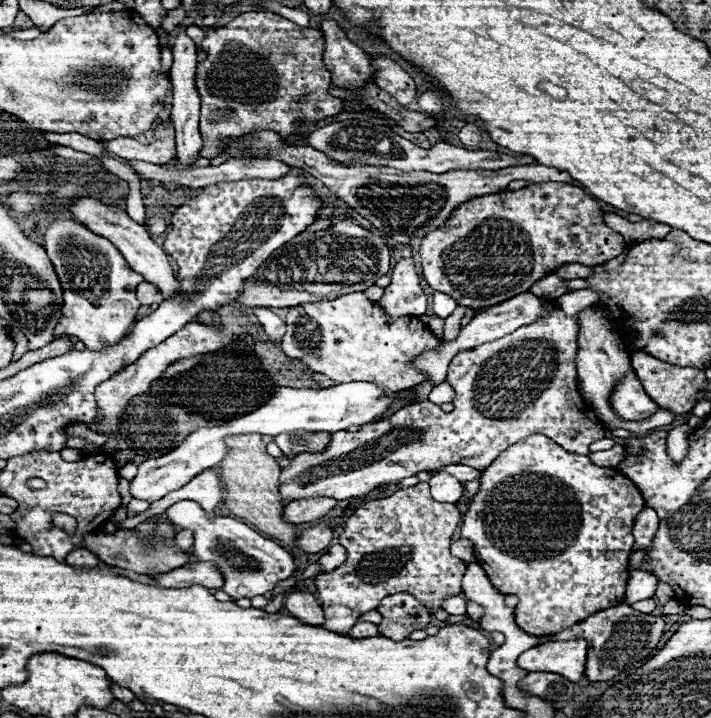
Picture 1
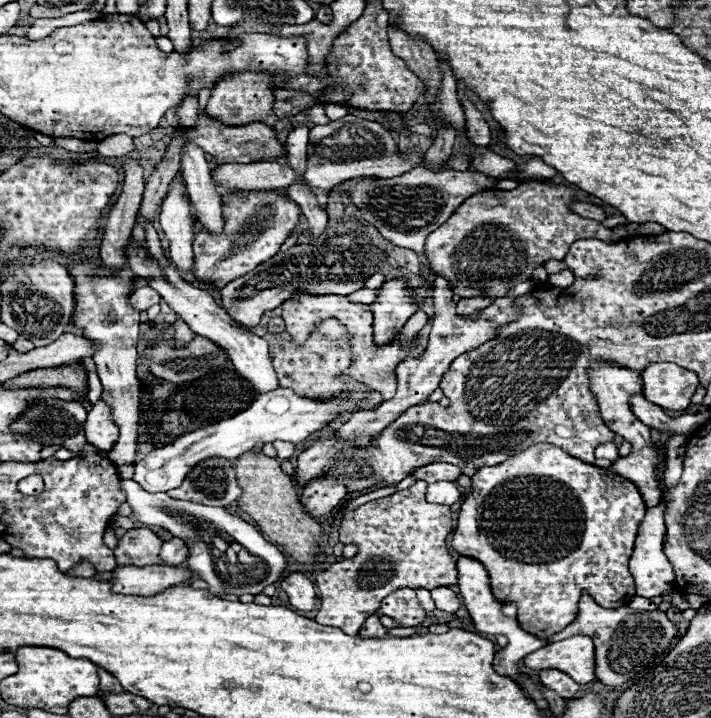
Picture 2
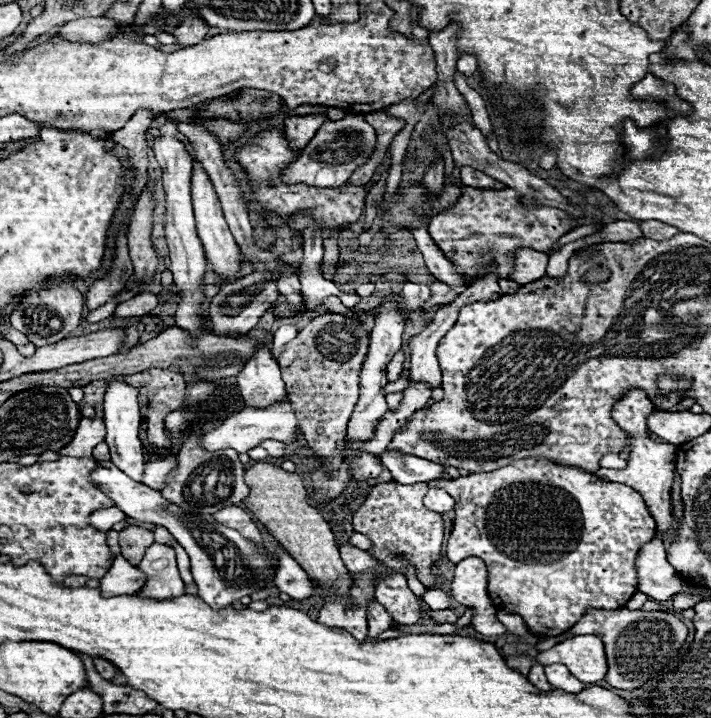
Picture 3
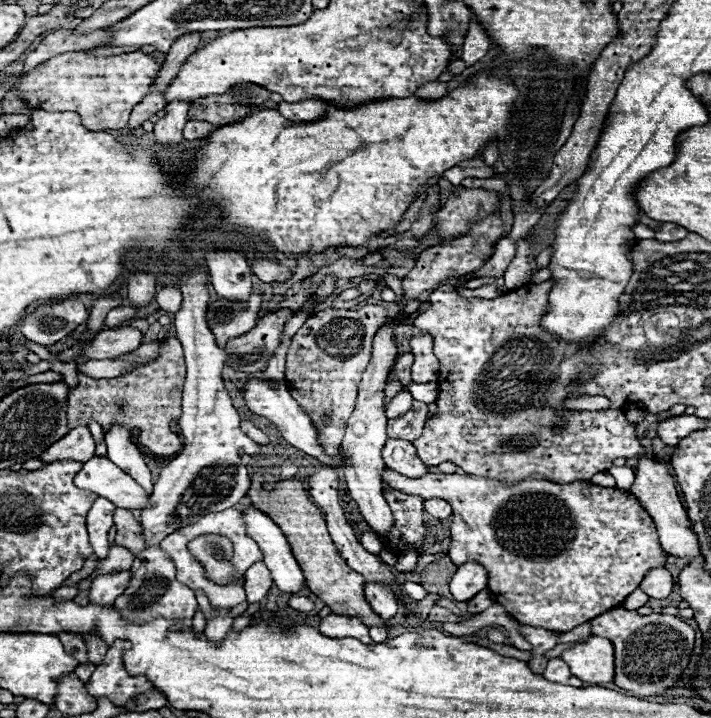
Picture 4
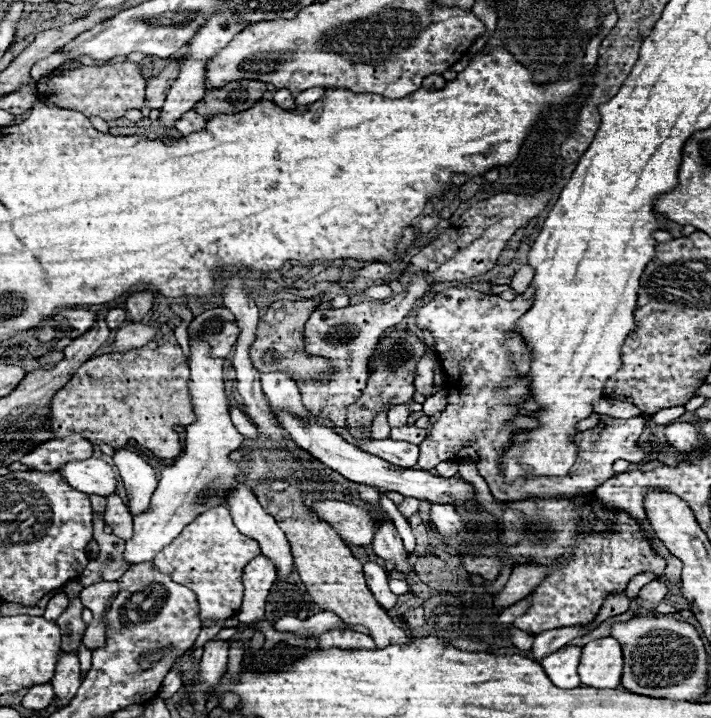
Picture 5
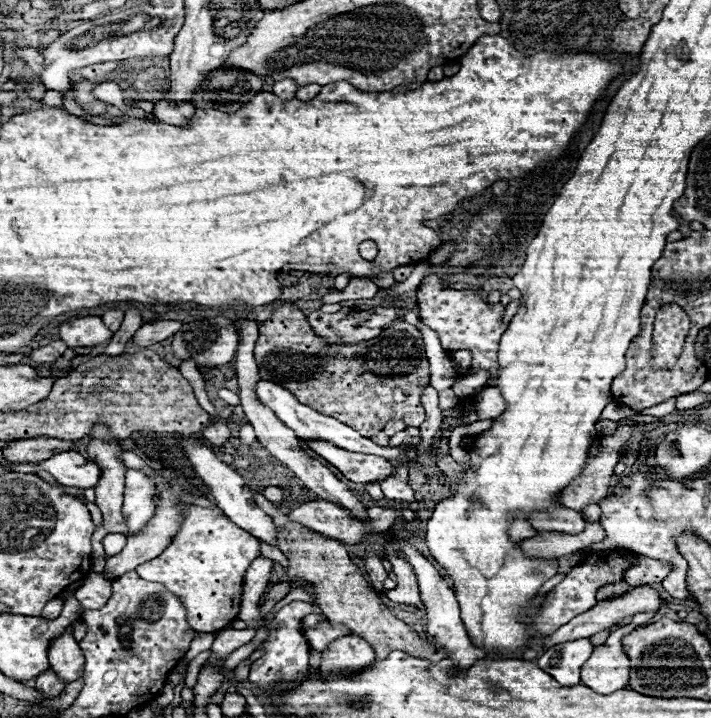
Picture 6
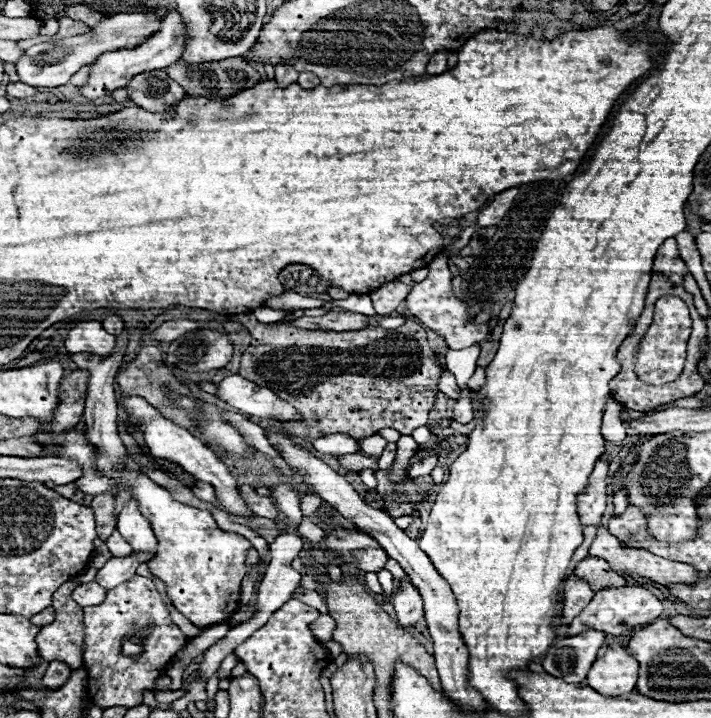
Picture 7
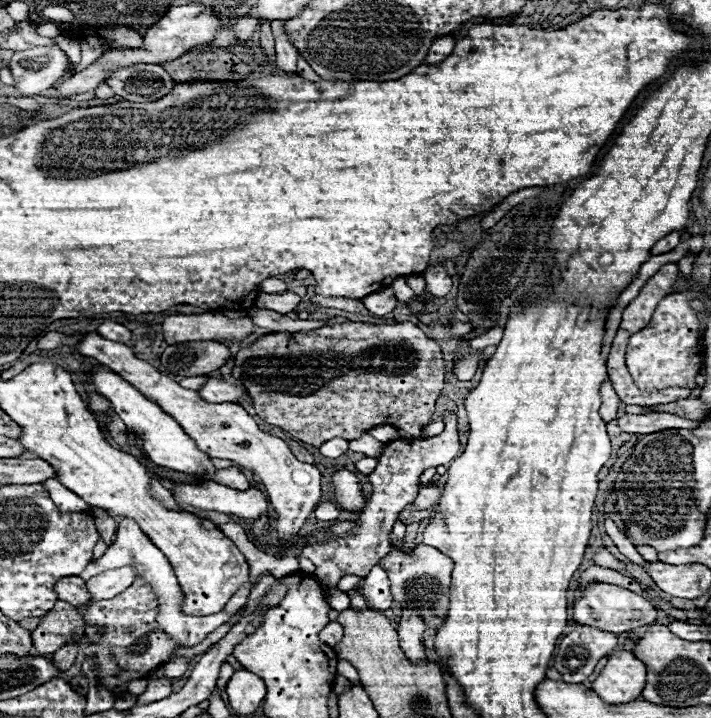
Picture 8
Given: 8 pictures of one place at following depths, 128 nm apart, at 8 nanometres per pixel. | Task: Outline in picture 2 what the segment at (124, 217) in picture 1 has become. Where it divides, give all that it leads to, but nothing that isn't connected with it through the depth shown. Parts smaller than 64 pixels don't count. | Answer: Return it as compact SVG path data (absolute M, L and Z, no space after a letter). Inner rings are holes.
M130 244L128 246L128 264L130 264L130 268L136 276L152 278L150 286L172 306L172 310L190 326L190 330L194 334L210 338L212 342L216 342L218 346L222 346L228 352L228 358L232 360L236 372L240 376L244 376L248 382L252 382L252 388L256 390L256 394L276 390L278 378L276 378L272 358L270 358L270 352L268 352L268 342L264 338L260 338L260 336L252 334L248 328L232 322L232 318L228 318L228 314L214 302L214 298L208 292L186 282L174 266L170 266L168 270L162 270L156 264L156 260L146 260L146 248L138 250Z

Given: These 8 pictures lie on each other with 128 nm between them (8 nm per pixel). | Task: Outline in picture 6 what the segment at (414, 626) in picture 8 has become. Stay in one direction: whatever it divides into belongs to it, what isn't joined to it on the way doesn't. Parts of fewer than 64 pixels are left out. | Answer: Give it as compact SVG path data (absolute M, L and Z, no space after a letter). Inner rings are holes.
M386 548L384 550L384 558L388 558L392 562L394 574L398 576L398 586L392 590L384 590L384 596L396 604L404 604L404 606L416 606L420 604L420 592L418 592L418 582L416 582L416 574L412 570L412 566L408 566L406 562L398 560L396 550L394 548Z

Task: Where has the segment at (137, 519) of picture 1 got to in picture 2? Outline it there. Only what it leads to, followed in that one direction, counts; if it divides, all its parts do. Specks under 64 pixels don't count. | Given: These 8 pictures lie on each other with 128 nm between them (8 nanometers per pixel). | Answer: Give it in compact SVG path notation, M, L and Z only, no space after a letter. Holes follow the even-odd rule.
M206 458L188 472L176 490L168 490L170 498L188 500L204 506L230 506L240 498L240 486L234 476L234 462L226 458Z

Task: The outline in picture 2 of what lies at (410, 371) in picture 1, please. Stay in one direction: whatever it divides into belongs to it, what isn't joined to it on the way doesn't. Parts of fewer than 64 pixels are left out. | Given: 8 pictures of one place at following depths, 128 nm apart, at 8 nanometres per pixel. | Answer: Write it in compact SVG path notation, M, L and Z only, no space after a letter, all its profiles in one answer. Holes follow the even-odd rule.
M292 294L292 298L288 298L288 302L282 304L284 312L282 318L286 322L286 330L288 334L292 334L292 340L302 344L308 334L316 328L318 322L326 320L326 318L338 318L344 326L348 326L348 332L352 334L352 352L354 352L354 362L352 366L346 370L348 376L356 378L358 382L364 382L370 390L376 390L384 396L384 400L392 398L396 392L396 366L398 362L402 362L416 346L416 340L406 346L400 348L398 340L394 340L388 346L376 346L372 340L372 312L368 310L368 306L364 304L354 304L348 302L346 296L334 296L334 294L326 294L326 296L314 296L314 294Z

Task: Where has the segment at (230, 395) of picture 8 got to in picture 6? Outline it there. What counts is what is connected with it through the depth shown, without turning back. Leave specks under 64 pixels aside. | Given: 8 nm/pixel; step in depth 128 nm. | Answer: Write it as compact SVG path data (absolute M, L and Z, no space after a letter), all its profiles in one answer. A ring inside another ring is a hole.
M260 380L260 382L256 384L256 396L258 396L258 400L260 400L264 406L268 406L268 408L276 414L276 418L280 418L288 428L292 428L292 430L298 434L298 438L302 438L302 440L324 440L324 442L332 442L334 446L340 446L342 450L348 450L348 452L374 454L374 456L382 456L382 458L386 458L386 460L400 460L400 458L402 458L400 446L390 448L390 446L378 446L378 444L374 444L370 438L360 436L356 430L344 426L342 422L338 422L338 420L334 420L334 418L328 418L328 416L322 416L322 414L318 414L316 410L312 410L310 406L300 404L300 402L298 402L288 390L284 390L282 386L276 386L276 384L272 384L272 382L262 382L262 380Z

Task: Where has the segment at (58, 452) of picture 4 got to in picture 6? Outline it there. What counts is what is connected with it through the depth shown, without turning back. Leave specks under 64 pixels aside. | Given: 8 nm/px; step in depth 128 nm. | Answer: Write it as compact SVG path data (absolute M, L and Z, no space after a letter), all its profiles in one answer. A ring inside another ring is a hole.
M22 438L22 440L12 440L2 448L4 458L10 462L42 462L56 452L72 450L72 442L56 440L56 438Z

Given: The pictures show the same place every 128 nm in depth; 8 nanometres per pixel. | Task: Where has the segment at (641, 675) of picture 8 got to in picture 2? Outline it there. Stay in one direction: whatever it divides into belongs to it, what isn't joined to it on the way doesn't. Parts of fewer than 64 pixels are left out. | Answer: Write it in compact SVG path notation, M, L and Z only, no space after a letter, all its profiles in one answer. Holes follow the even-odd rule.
M572 636L554 644L548 644L524 658L524 664L532 670L556 668L566 672L578 684L596 680L594 642L590 636Z

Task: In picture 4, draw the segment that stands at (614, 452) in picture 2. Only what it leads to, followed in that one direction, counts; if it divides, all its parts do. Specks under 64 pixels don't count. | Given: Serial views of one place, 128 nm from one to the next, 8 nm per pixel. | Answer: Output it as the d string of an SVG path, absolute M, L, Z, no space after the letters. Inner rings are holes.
M612 466L608 468L608 472L616 478L620 490L630 490L632 488L632 482L634 482L634 470L628 468L628 466Z

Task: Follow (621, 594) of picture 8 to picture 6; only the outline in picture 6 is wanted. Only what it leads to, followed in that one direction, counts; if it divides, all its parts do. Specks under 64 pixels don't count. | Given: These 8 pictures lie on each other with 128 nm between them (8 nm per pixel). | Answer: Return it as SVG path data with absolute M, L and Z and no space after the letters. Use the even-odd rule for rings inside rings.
M636 586L632 588L630 592L624 592L622 596L616 596L616 598L608 598L608 600L600 600L596 602L596 606L592 606L592 610L572 618L568 624L564 624L560 630L556 630L552 636L546 638L544 642L544 648L552 648L560 642L568 642L568 640L580 640L580 638L590 638L592 634L596 632L602 632L602 630L614 630L618 628L618 622L628 618L628 616L634 616L634 614L640 614L640 612L658 612L660 608L660 594L650 588L650 586Z

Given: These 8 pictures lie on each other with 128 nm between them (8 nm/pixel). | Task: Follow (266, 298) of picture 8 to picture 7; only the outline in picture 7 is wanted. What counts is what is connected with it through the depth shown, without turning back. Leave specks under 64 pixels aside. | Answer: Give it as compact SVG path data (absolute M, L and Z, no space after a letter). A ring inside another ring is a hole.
M284 290L280 296L268 298L268 302L266 302L264 306L266 306L266 308L272 308L272 310L296 310L296 308L308 310L308 308L320 308L322 304L324 304L322 300L300 296L300 294L294 292L294 290Z

